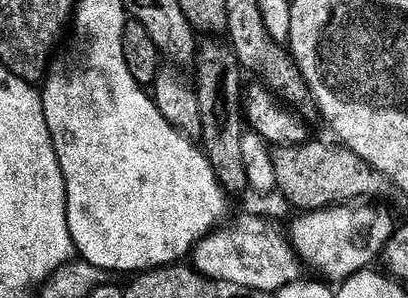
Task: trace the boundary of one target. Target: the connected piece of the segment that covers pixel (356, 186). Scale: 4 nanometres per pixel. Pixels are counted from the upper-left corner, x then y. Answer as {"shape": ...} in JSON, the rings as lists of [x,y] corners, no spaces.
{"shape":[[[337,142],[313,143],[297,147],[279,147],[274,151],[275,185],[298,211],[313,212],[339,205],[354,205],[357,199],[370,199],[382,191],[383,176],[363,159],[356,157],[352,149]]]}

